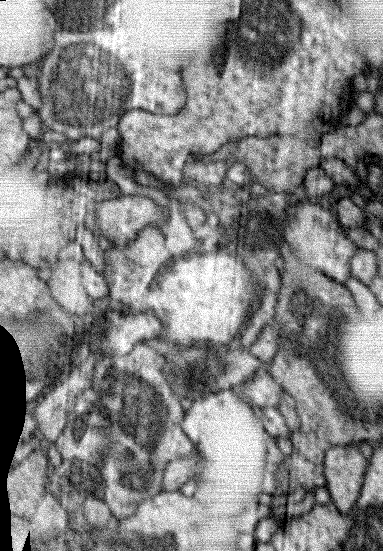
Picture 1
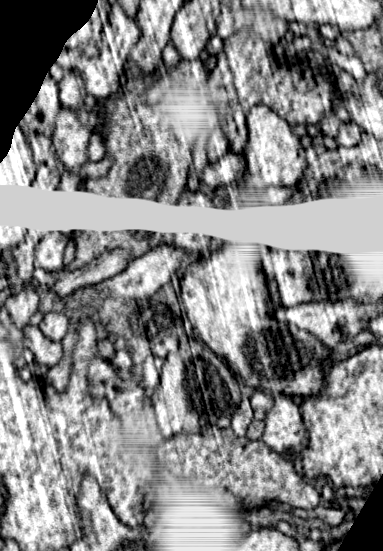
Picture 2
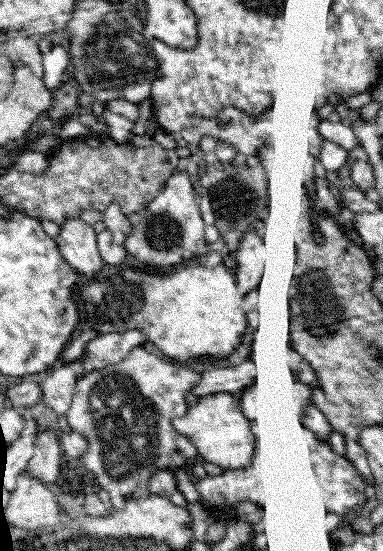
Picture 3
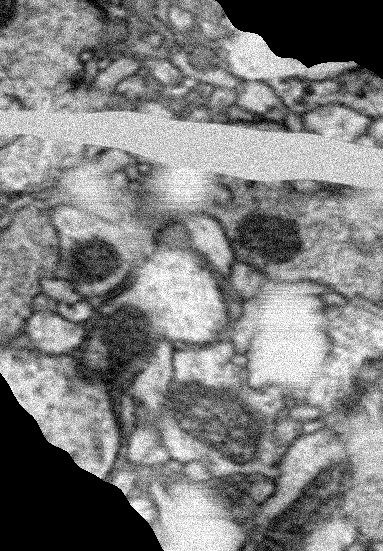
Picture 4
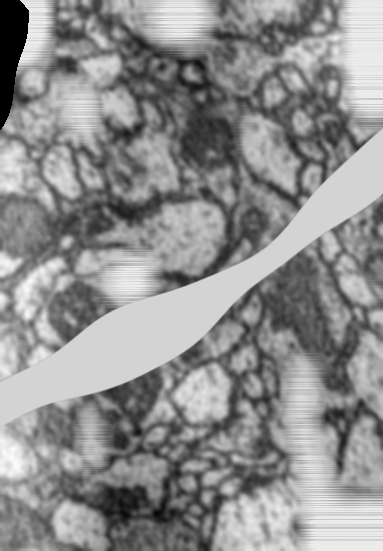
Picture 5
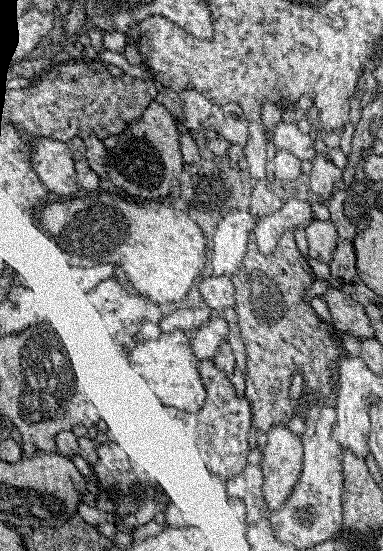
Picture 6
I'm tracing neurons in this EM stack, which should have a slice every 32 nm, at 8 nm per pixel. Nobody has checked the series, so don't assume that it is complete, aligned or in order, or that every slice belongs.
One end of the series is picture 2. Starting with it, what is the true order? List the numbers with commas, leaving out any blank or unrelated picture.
2, 6, 4, 3, 5, 1

